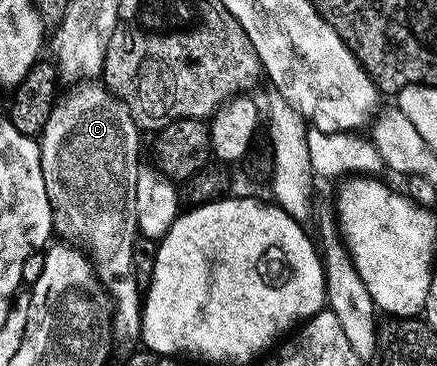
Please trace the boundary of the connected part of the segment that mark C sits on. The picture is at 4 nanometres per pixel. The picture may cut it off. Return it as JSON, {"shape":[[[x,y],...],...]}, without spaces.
{"shape":[[[83,83],[58,100],[55,112],[49,117],[47,128],[41,136],[43,168],[51,202],[56,205],[72,203],[71,219],[77,230],[87,234],[98,277],[115,308],[113,330],[116,336],[120,340],[138,340],[143,334],[143,299],[141,287],[139,291],[139,283],[135,280],[135,242],[141,239],[137,217],[137,181],[141,170],[139,158],[143,155],[143,139],[135,124],[138,123],[136,116],[110,87],[99,83]]]}

